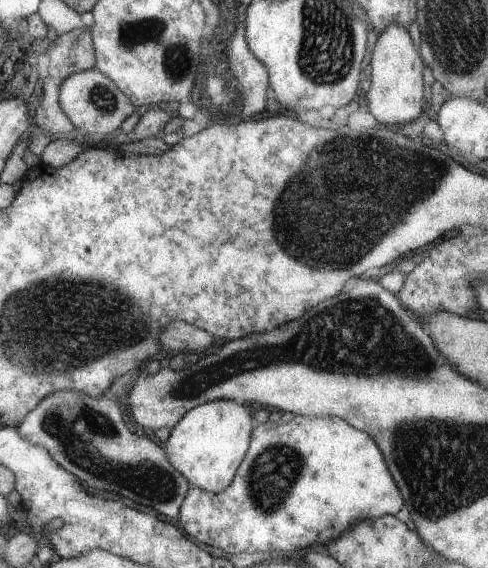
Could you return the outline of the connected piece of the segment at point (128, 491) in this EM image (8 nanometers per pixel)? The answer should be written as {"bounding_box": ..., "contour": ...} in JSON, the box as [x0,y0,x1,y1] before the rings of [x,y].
{"bounding_box":[16,390,189,518],"contour":[[[61,390],[48,394],[25,416],[16,427],[22,438],[38,446],[46,447],[64,470],[92,488],[107,490],[122,498],[132,500],[156,510],[166,518],[176,518],[181,502],[189,492],[184,475],[174,470],[169,456],[158,450],[146,437],[134,436],[124,428],[116,401],[102,395],[92,398],[74,390]]]}

